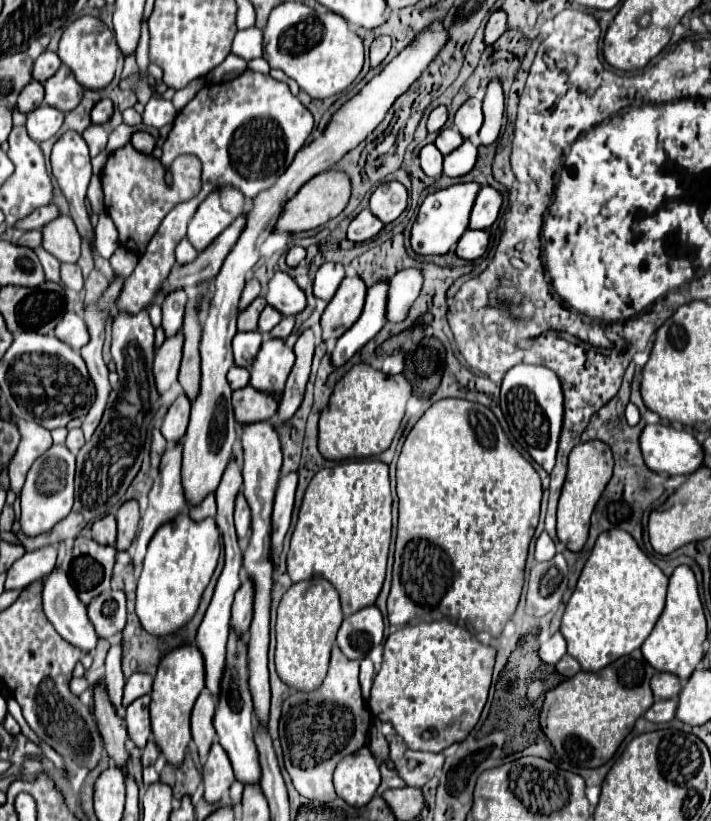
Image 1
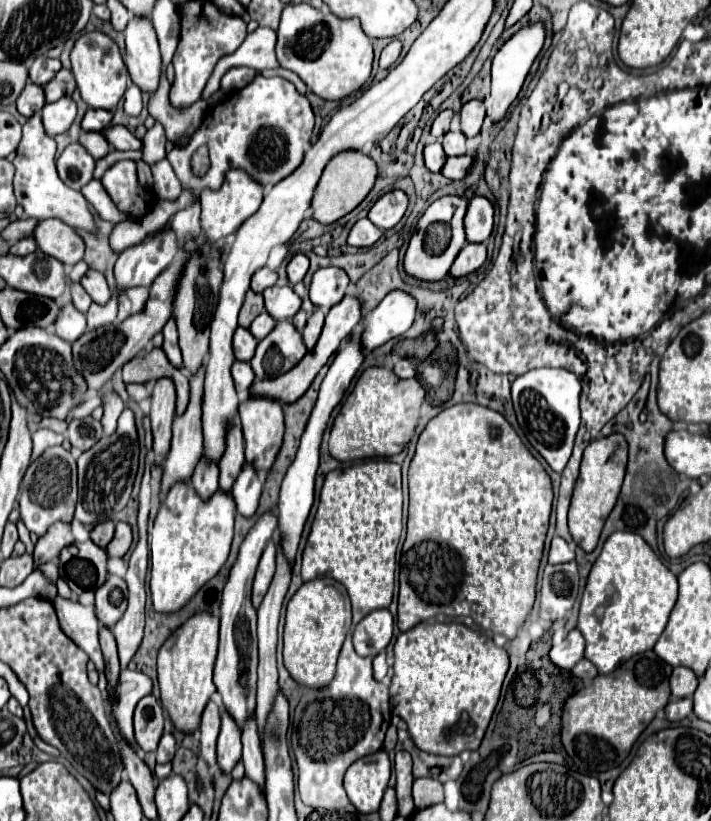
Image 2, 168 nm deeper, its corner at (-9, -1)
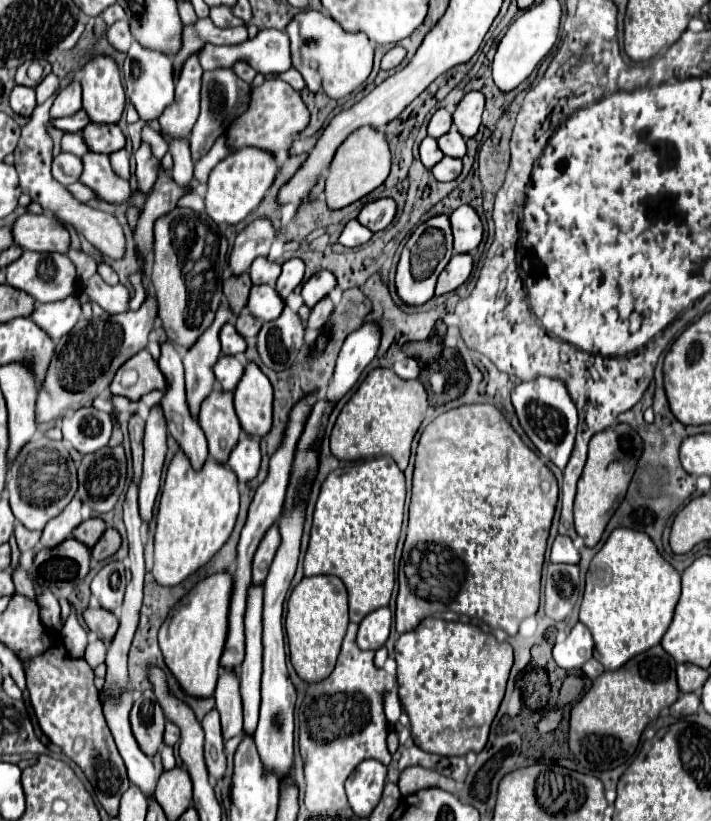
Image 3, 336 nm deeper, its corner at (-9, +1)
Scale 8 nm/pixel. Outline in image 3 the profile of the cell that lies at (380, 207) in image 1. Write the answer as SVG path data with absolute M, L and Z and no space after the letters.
M376 199L368 203L366 207L362 207L356 219L360 221L360 225L376 233L376 231L386 229L392 223L394 215L396 215L396 203L392 199Z

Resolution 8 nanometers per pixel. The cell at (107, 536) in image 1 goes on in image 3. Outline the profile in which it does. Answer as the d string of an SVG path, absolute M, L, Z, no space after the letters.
M94 517L94 519L82 521L78 525L78 529L74 529L74 539L82 541L88 547L94 547L96 541L100 539L100 535L104 533L104 529L106 529L106 523L100 517Z

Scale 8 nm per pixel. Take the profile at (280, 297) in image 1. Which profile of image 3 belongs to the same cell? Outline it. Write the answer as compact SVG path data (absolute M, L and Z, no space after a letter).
M254 285L250 289L246 309L260 321L274 321L282 313L284 301L278 297L274 287L270 287L270 285Z

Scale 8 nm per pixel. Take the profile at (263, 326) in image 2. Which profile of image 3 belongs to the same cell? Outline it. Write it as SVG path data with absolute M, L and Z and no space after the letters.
M246 309L236 317L234 321L234 327L238 329L238 333L244 337L244 339L250 339L250 337L256 337L258 331L260 331L260 321L256 321Z

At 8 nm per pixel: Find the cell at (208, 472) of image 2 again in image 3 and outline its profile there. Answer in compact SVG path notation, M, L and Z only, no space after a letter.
M162 343L162 357L158 361L158 367L162 369L162 375L166 377L166 393L160 401L162 411L164 411L164 419L168 425L170 435L178 441L180 449L190 457L194 469L200 469L204 465L204 461L208 459L208 445L206 445L206 437L198 425L198 419L190 413L188 409L188 401L186 401L186 391L184 391L184 367L182 367L182 357L178 353L178 349L172 343Z

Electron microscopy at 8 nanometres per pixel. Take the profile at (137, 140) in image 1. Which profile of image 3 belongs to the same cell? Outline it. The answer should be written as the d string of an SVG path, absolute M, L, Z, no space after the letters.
M90 123L90 125L86 125L86 129L82 129L82 139L84 139L88 151L106 153L106 155L110 155L114 151L120 151L126 143L118 125Z

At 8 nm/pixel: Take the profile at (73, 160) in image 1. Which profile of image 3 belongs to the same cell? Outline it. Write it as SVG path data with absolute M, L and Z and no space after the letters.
M60 153L52 161L52 177L62 185L72 185L78 181L82 173L82 161L80 157L72 153Z

